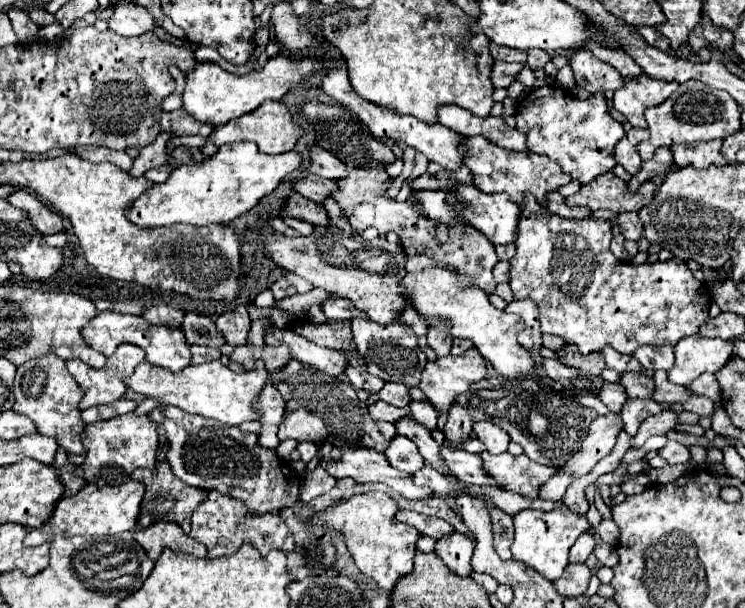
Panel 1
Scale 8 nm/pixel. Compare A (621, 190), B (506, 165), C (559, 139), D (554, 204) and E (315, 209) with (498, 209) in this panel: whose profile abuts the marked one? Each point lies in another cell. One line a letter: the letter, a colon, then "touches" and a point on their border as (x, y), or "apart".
A: apart
B: touches (496, 192)
C: apart
D: apart
E: apart

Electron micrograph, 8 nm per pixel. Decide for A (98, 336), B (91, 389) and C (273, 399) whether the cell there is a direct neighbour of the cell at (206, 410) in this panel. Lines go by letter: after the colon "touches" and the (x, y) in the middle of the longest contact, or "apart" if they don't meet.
A: touches (164, 367)
B: touches (131, 373)
C: touches (258, 399)

